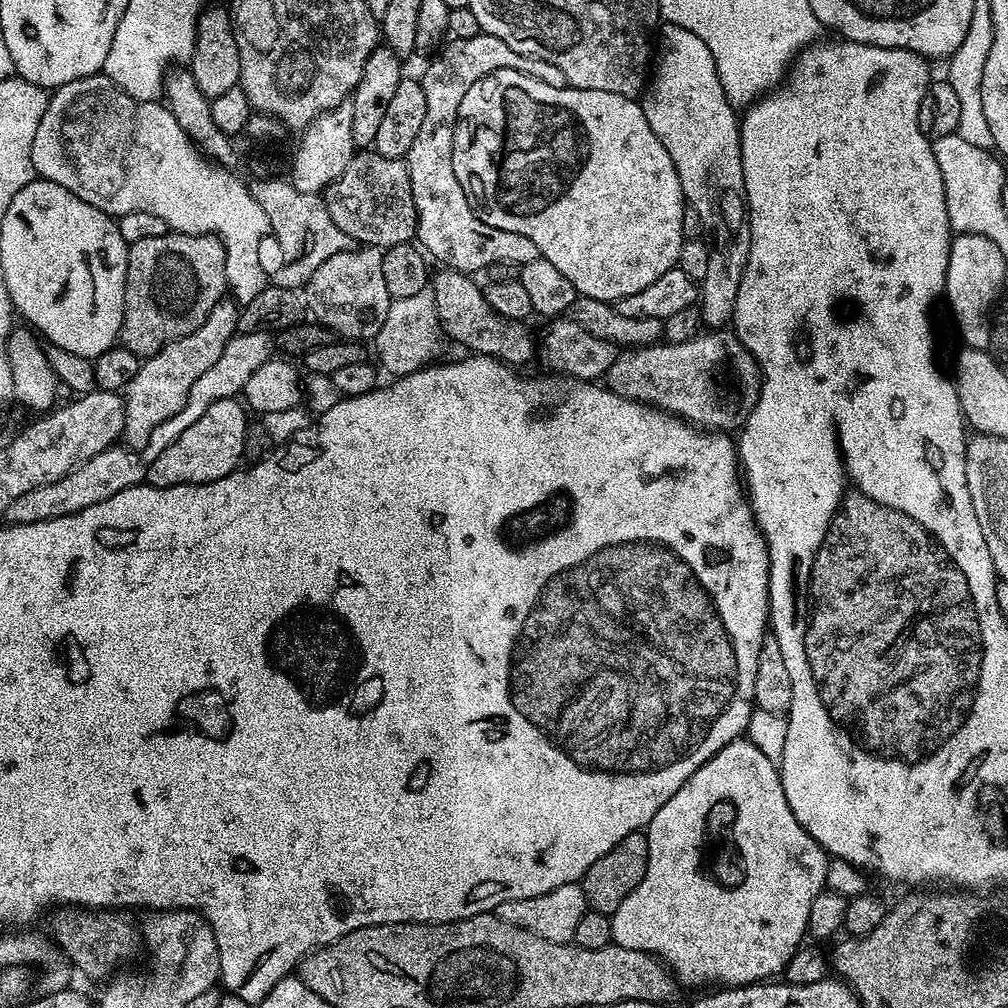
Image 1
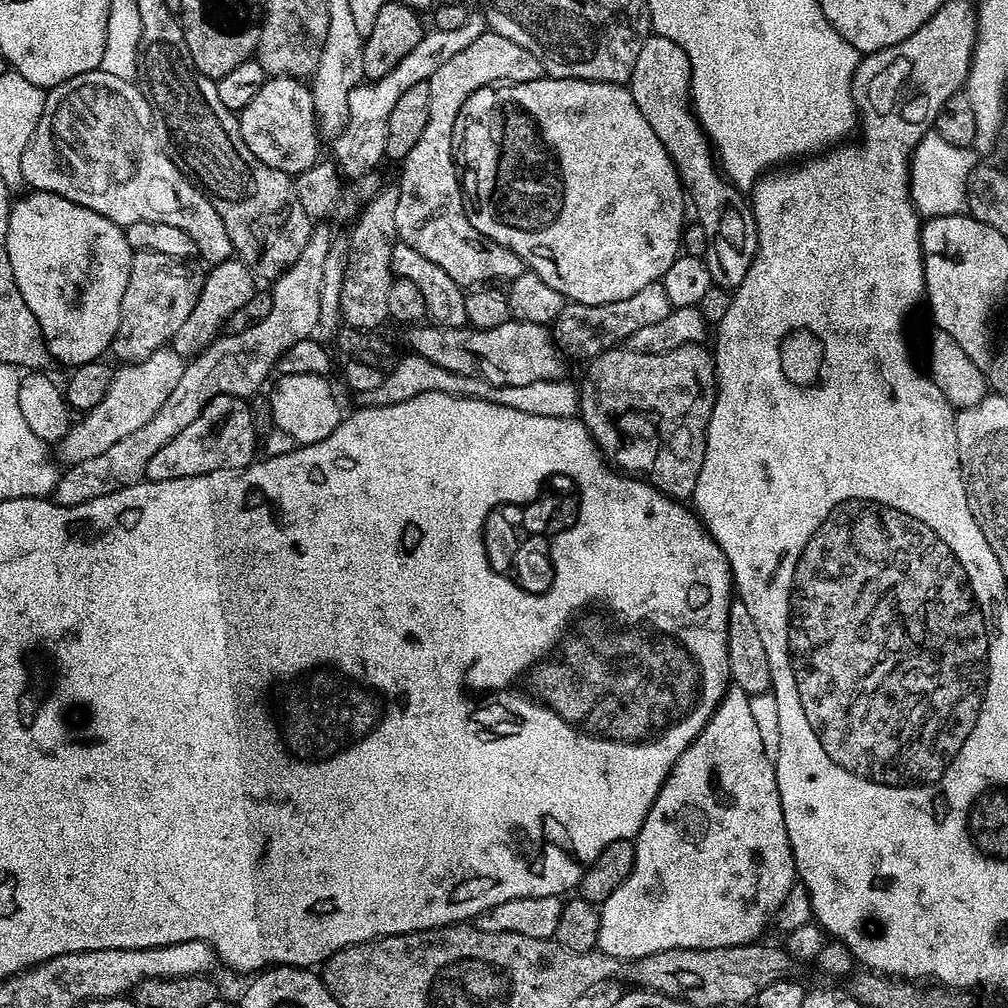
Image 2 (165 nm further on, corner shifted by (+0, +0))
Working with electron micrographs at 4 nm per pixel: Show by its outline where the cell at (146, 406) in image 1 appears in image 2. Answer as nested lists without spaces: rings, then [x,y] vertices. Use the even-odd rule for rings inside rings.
[[[238,258],[224,260],[220,264],[211,265],[207,269],[202,294],[198,294],[198,302],[194,302],[194,310],[190,310],[186,322],[182,322],[178,334],[170,342],[173,352],[185,358],[191,358],[215,342],[216,337],[224,332],[224,323],[239,310],[246,306],[250,298],[258,290],[257,277],[253,276],[248,267]]]

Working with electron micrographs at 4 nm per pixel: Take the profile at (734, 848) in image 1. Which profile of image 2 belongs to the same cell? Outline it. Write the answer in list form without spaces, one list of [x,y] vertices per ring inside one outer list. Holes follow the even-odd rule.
[[[730,686],[724,691],[724,696],[718,702],[718,706],[714,710],[714,714],[706,722],[706,726],[696,738],[694,742],[690,742],[690,746],[686,746],[686,750],[682,750],[682,754],[674,766],[670,770],[670,774],[666,778],[666,782],[662,786],[662,790],[658,790],[658,798],[654,798],[654,806],[650,806],[650,814],[646,814],[646,818],[640,827],[640,833],[634,837],[636,845],[636,857],[634,858],[634,866],[630,870],[630,874],[626,878],[626,882],[622,882],[622,886],[618,886],[618,890],[614,890],[614,894],[610,894],[610,898],[606,898],[604,904],[599,905],[600,910],[600,942],[598,945],[599,951],[606,956],[618,958],[621,962],[631,962],[642,958],[646,954],[654,954],[662,950],[670,950],[671,948],[729,948],[730,946],[742,946],[750,944],[761,939],[760,936],[764,932],[764,927],[773,923],[776,911],[782,906],[782,902],[786,902],[786,894],[790,894],[793,884],[797,883],[796,863],[794,862],[794,854],[790,846],[790,838],[786,834],[786,818],[782,814],[782,798],[778,790],[778,782],[776,781],[776,766],[773,757],[766,754],[766,746],[762,746],[762,733],[758,730],[758,725],[754,723],[754,714],[750,710],[749,696],[742,691],[741,688]]]

